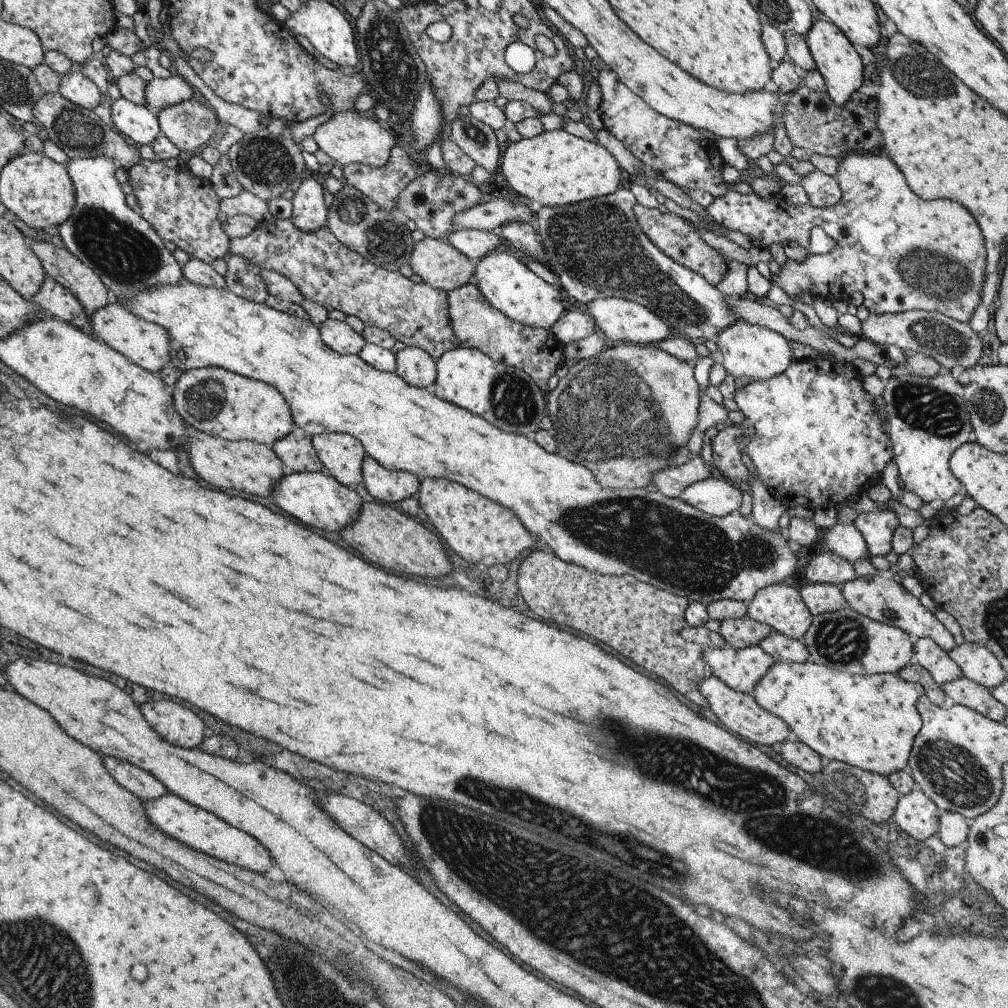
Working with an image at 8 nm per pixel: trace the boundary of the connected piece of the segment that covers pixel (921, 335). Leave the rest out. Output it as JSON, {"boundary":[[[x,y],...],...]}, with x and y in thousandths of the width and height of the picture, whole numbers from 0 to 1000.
{"boundary":[[[901,309],[898,311],[879,311],[870,313],[863,311],[854,319],[854,335],[868,339],[875,345],[887,341],[897,349],[904,347],[917,350],[930,357],[937,365],[954,363],[957,367],[966,369],[968,360],[974,350],[973,335],[964,327],[960,320],[953,320],[945,314],[935,313],[932,310]]]}

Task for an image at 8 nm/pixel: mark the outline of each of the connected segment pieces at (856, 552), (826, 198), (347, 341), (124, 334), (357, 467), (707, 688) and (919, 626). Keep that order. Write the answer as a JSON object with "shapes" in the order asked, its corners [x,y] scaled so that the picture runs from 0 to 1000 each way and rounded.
{"shapes":[[[[829,519],[826,524],[816,526],[815,534],[822,547],[828,548],[845,560],[853,554],[860,554],[861,543],[854,526],[846,519],[837,521]]],[[[810,167],[808,171],[795,177],[795,184],[798,186],[805,202],[809,205],[829,202],[836,193],[833,181]]],[[[323,316],[317,321],[319,337],[331,345],[335,351],[357,351],[361,345],[361,335],[353,331],[343,318]]],[[[115,298],[104,305],[98,306],[89,314],[89,325],[91,325],[91,331],[97,337],[108,341],[109,345],[125,352],[133,361],[148,367],[150,370],[157,371],[162,364],[170,361],[170,331],[168,327],[161,322],[150,320],[134,313],[133,310],[128,309]]],[[[319,430],[312,432],[310,438],[322,468],[348,485],[360,478],[363,447],[354,434],[343,430]]],[[[708,669],[693,679],[693,686],[702,694],[703,702],[710,708],[712,714],[718,718],[718,722],[742,736],[766,740],[770,736],[777,737],[780,733],[786,731],[786,726],[778,714],[758,704],[748,694],[747,689],[729,686]]],[[[872,568],[858,572],[850,571],[847,575],[838,577],[833,582],[840,599],[849,607],[865,615],[894,623],[899,629],[902,629],[905,635],[923,632],[939,648],[947,642],[944,629],[929,613],[929,610],[919,604],[913,598],[912,593],[907,592],[893,578],[889,578],[883,570]]]]}

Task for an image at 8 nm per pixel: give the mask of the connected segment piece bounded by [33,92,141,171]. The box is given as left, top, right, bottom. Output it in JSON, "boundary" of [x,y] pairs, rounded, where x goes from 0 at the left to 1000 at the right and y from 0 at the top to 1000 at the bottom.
{"boundary":[[[46,91],[34,104],[33,115],[34,120],[38,121],[41,127],[46,128],[48,137],[69,158],[109,156],[118,166],[126,170],[139,161],[140,151],[136,143],[124,137],[120,132],[113,131],[111,126],[105,124],[92,110],[65,99],[60,91]]]}

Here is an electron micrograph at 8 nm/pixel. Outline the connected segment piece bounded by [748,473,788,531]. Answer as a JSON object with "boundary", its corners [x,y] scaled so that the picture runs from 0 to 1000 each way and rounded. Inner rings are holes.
{"boundary":[[[744,469],[742,476],[743,486],[747,492],[747,505],[744,512],[753,520],[756,525],[770,527],[773,524],[773,515],[782,504],[758,482],[758,479],[751,475],[750,471]]]}

